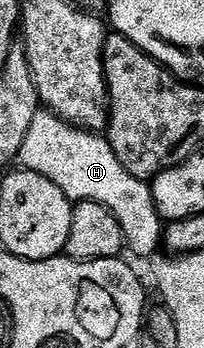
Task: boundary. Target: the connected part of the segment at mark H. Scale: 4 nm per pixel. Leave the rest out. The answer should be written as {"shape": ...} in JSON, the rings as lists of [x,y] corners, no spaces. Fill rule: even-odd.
{"shape":[[[48,108],[37,111],[31,129],[19,148],[17,162],[39,176],[47,176],[70,202],[98,202],[119,220],[125,245],[141,258],[149,258],[163,246],[166,223],[153,199],[153,187],[144,178],[136,178],[127,170],[111,148],[108,137],[91,130],[82,130],[65,122]]]}

